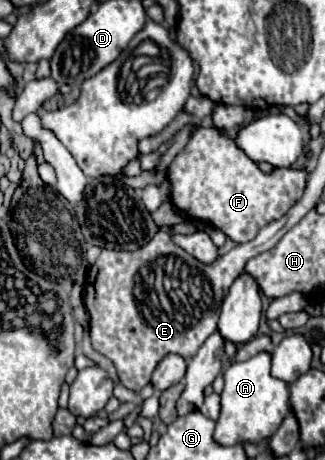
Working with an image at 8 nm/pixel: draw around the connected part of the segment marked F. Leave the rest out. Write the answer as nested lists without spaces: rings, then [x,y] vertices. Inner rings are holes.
[[[196,126],[190,132],[190,140],[184,150],[172,160],[168,168],[168,180],[172,186],[170,200],[184,214],[186,220],[190,218],[196,222],[208,222],[214,228],[222,230],[236,244],[244,244],[256,238],[260,228],[264,228],[266,224],[280,220],[302,198],[308,182],[308,172],[302,168],[276,168],[272,172],[264,172],[234,144],[232,138],[224,136],[216,128]]]

